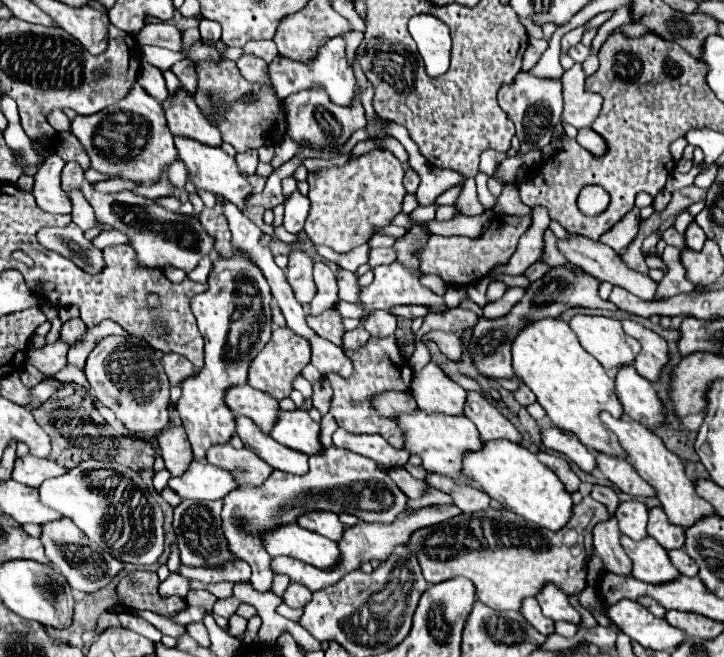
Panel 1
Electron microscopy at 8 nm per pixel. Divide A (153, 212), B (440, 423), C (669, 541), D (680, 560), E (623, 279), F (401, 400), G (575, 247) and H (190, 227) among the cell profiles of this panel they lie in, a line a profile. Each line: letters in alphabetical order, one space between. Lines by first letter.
A H
B
C
D
E G
F

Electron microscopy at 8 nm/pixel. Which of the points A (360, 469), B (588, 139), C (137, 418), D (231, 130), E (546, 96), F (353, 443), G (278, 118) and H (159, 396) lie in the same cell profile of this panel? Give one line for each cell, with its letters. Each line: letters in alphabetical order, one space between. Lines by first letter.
A
B
C H
D G
E
F

